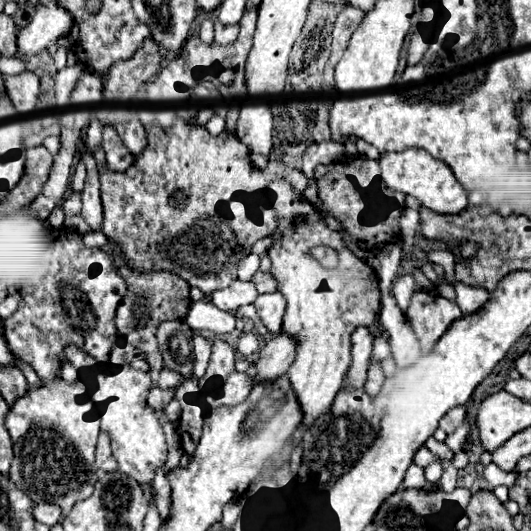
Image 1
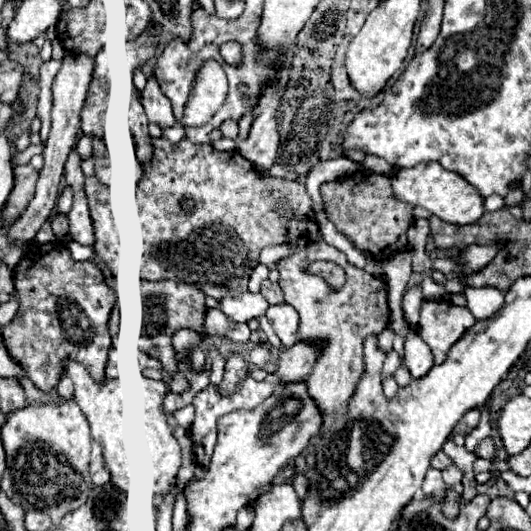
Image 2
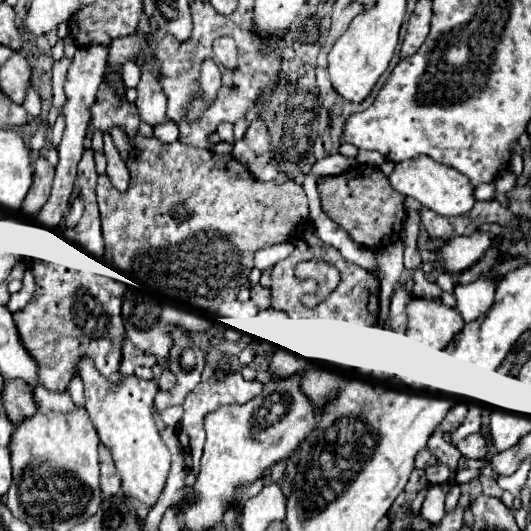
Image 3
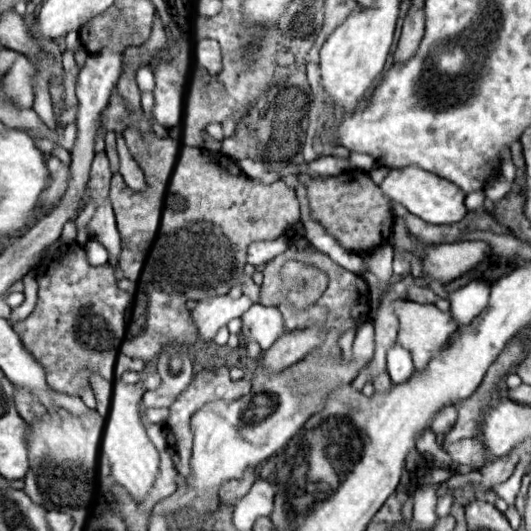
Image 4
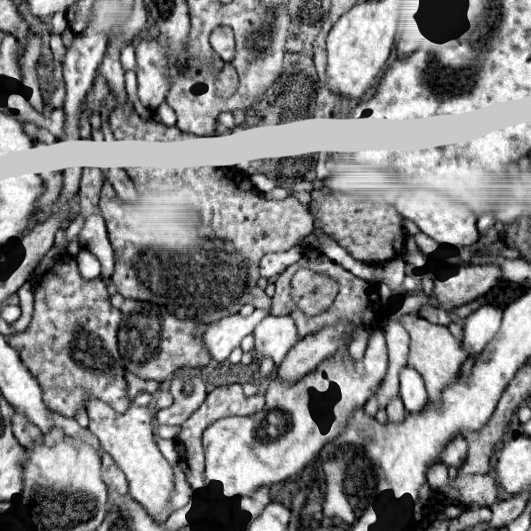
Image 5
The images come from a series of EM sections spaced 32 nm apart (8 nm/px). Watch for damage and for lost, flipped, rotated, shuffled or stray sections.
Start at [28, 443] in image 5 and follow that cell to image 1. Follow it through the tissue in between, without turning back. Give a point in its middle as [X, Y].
[11, 383]

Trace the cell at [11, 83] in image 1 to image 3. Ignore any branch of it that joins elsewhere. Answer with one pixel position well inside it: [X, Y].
[15, 78]

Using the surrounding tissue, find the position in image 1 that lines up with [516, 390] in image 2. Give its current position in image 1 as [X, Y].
[501, 386]

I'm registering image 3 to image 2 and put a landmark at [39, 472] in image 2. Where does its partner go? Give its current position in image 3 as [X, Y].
[45, 487]

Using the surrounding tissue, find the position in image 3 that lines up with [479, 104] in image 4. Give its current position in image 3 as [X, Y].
[486, 95]

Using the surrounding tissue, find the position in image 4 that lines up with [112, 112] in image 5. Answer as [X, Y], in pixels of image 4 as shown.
[127, 129]

